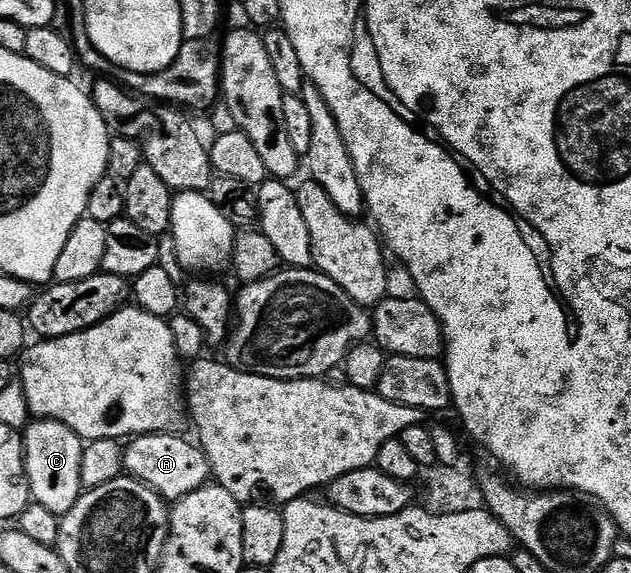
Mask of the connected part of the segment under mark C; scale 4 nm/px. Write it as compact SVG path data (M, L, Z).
M37 418L25 427L23 441L25 479L29 482L32 501L58 516L71 512L83 493L80 474L84 454L83 439L71 428L67 428L67 424L57 422L54 418Z

